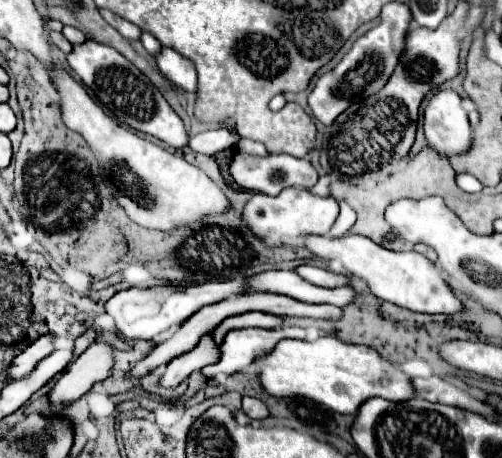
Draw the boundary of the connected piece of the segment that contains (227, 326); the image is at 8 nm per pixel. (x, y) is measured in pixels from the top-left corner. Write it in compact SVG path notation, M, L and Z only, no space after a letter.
M241 313L235 317L223 319L211 333L215 343L221 343L223 337L233 329L247 329L247 327L281 327L281 319L277 315L267 313Z

